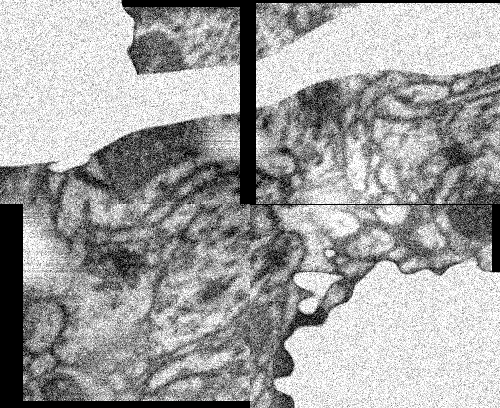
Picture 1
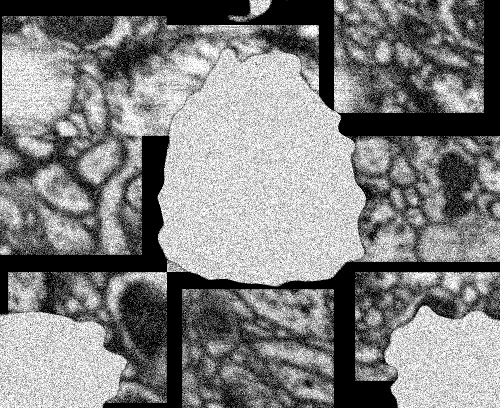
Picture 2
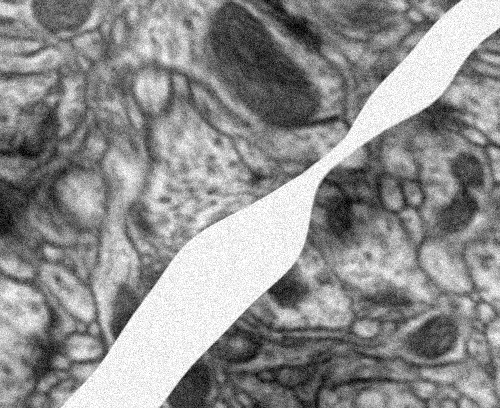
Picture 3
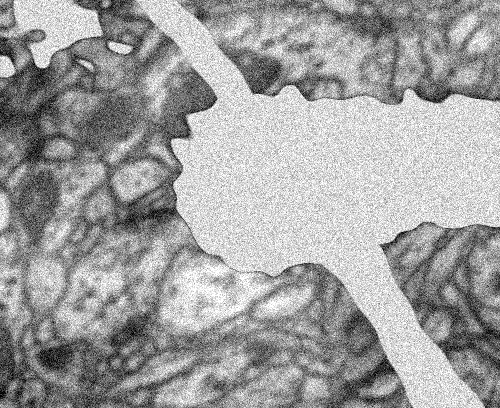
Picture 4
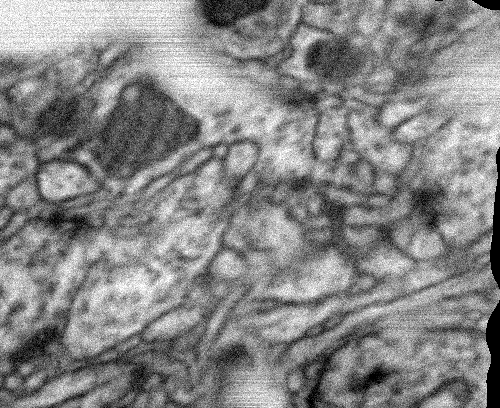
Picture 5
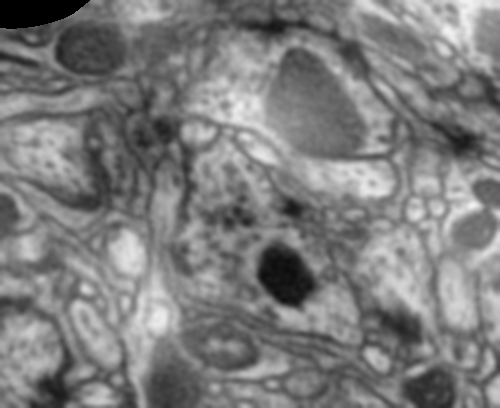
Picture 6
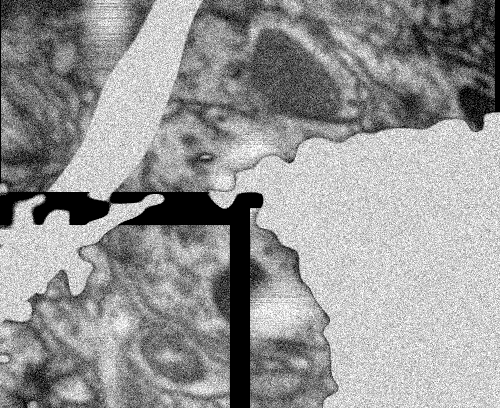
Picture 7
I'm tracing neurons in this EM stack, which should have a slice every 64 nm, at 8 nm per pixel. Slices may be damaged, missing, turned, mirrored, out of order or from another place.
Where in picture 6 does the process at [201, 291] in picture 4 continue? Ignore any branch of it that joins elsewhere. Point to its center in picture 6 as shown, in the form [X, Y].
[236, 243]

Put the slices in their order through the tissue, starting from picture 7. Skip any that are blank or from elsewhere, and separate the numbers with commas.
7, 6, 3, 1, 2, 5, 4

